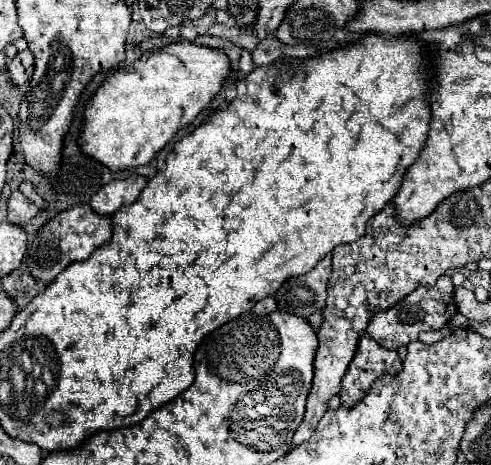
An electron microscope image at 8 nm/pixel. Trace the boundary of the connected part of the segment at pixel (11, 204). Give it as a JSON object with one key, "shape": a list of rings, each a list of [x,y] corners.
{"shape":[[[16,191],[8,201],[8,221],[14,225],[24,225],[38,213],[40,213],[40,209],[28,197],[24,197],[20,191]]]}

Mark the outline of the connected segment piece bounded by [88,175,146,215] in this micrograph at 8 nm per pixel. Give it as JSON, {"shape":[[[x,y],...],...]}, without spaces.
{"shape":[[[128,177],[128,179],[116,179],[102,187],[96,195],[90,199],[90,209],[98,215],[112,215],[118,211],[122,205],[130,205],[136,201],[140,191],[146,187],[144,177]]]}

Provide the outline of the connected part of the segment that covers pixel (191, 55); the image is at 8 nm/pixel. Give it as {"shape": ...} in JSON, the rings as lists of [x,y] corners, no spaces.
{"shape":[[[170,43],[162,49],[146,51],[132,65],[120,67],[110,73],[90,101],[84,107],[84,125],[80,131],[78,145],[82,153],[100,161],[110,171],[124,171],[132,167],[140,167],[152,161],[152,157],[164,149],[164,145],[186,125],[190,125],[196,115],[212,101],[212,97],[220,91],[224,79],[228,77],[230,63],[224,51],[200,47],[194,43]]]}

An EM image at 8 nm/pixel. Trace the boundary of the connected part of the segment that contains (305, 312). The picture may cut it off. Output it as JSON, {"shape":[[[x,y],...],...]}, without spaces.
{"shape":[[[322,259],[310,273],[288,279],[274,295],[278,309],[298,317],[308,317],[320,311],[326,301],[326,283],[330,269],[330,259]]]}

